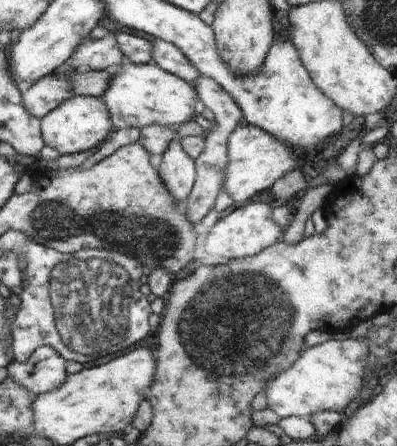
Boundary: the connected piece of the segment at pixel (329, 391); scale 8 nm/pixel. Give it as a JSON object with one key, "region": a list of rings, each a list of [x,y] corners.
{"region":[[[362,339],[331,340],[311,348],[303,346],[297,361],[289,369],[277,374],[265,388],[269,402],[267,407],[279,417],[303,419],[330,410],[341,413],[352,400],[360,396],[368,364],[369,348]]]}

